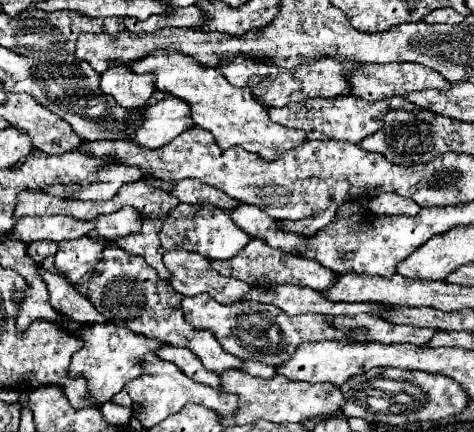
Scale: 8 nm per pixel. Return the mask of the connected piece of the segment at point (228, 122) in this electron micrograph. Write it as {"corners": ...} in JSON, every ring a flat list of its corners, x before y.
{"corners":[[155,50,131,62,129,68,137,74,147,74,147,72,155,74,157,90,187,102,191,108,193,124,201,130,211,132,217,146,223,150,231,146,241,146,249,152,261,154,263,158,277,158,277,154,291,150,293,146,297,146,297,142,305,142,305,134,301,134,301,130,281,128,275,122,271,122,265,106,261,106,261,102,253,98,251,90,231,86,219,70,191,62,191,58,183,52]]}

